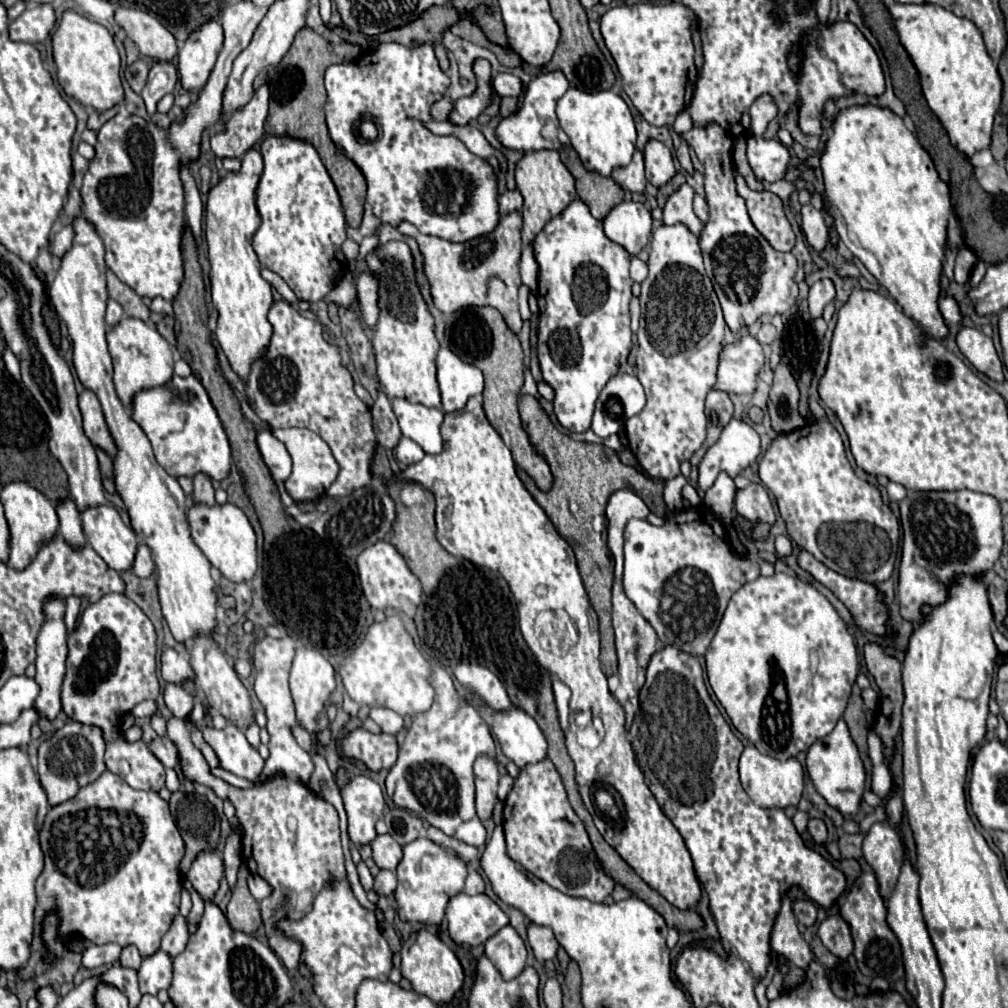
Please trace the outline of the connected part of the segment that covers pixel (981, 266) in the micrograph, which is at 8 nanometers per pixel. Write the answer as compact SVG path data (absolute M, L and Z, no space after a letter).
M978 260L976 262L976 266L974 266L974 270L972 270L972 276L970 276L970 288L976 288L980 282L982 282L982 278L984 278L984 274L986 274L986 262L982 262L982 260Z

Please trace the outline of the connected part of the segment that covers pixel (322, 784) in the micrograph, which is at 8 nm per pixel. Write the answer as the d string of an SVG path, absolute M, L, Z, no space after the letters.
M316 754L314 758L314 772L308 780L308 788L312 794L324 798L326 802L330 802L338 814L340 814L340 822L346 822L346 812L344 812L344 804L342 804L342 796L340 796L340 788L334 780L334 774L330 772L326 760L322 754Z

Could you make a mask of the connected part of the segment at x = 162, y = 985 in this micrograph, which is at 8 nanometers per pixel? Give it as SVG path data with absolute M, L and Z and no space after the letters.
M156 952L150 958L142 960L140 972L140 992L156 996L160 990L166 990L172 980L172 960L170 956L164 956L164 952Z

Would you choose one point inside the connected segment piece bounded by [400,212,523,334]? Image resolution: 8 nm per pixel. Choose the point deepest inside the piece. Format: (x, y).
(484, 272)

